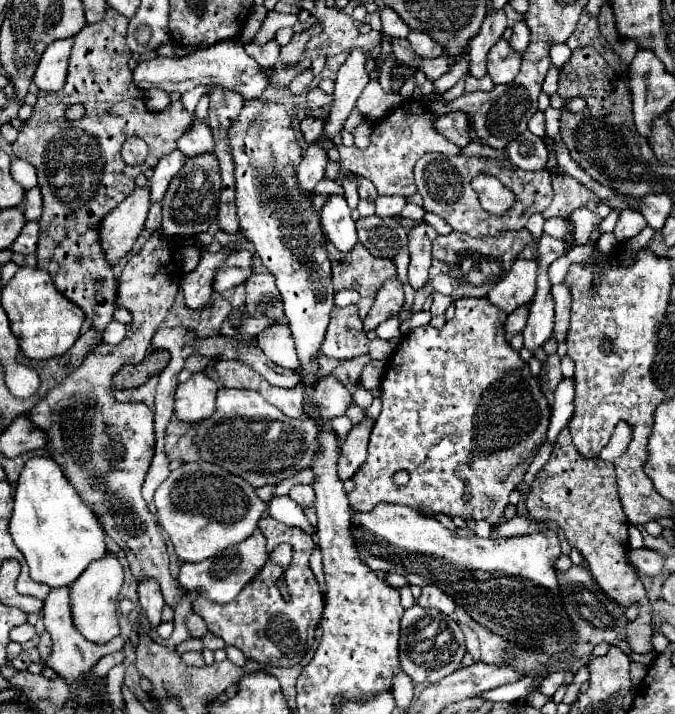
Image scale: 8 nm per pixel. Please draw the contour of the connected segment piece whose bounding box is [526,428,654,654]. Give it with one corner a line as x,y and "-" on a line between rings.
564,428
554,444
550,460
544,468
536,474
532,488
526,496
528,514
534,520
542,522
556,522
568,538
568,544
576,548
586,564
588,570
598,582
598,586
614,598
620,606
628,608
636,604
640,608
640,618
636,620
642,634
628,634
628,644
632,652
650,654
654,652
650,636
654,630
652,624
652,608
646,598
646,590
640,582
638,572
628,564
628,518
622,510
616,486
616,474
612,462
604,462
600,458
582,458
570,438
570,430

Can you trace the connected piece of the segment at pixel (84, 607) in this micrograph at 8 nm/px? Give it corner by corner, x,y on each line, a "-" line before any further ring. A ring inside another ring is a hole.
108,552
104,558
92,562
88,570
84,570
82,578
78,578
78,582
70,586
70,608
74,626
86,640
94,644
106,644
120,634
116,602
118,602
118,592
122,588
122,580
124,580
122,564
114,554

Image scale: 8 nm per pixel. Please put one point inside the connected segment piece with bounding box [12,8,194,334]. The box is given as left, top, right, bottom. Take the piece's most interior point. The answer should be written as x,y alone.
82,175

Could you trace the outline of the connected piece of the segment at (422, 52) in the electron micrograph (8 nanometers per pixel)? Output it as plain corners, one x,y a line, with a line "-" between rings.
410,32
408,40
412,42
412,50
422,58
438,58
444,54
442,46
434,42
434,38
430,38
426,32

